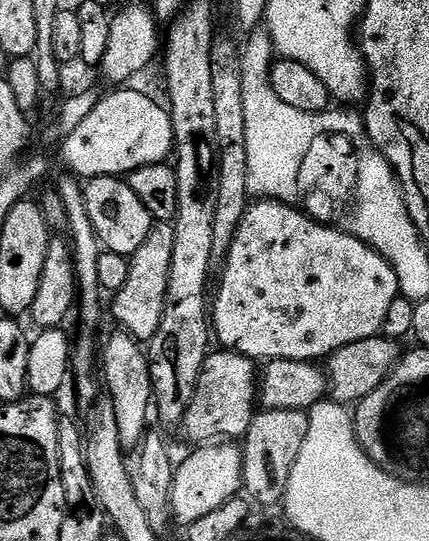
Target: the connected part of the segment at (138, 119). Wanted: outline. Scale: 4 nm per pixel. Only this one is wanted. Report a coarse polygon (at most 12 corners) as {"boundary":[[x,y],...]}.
{"boundary":[[112,90],[60,146],[74,176],[127,176],[175,149],[171,113]]}

